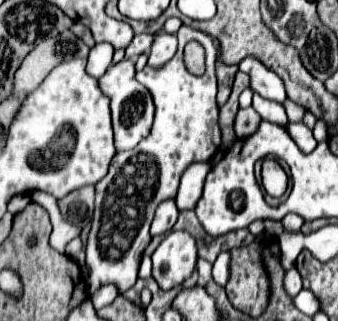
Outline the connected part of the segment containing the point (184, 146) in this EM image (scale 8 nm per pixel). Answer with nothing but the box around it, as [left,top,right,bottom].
[85,26,221,298]

